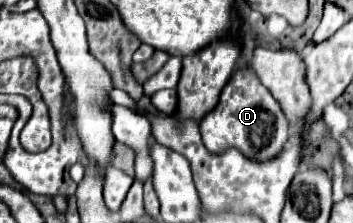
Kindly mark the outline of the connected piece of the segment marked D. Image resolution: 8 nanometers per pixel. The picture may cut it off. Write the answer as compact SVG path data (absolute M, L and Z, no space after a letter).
M250 68L236 70L230 82L224 86L218 106L206 114L200 122L200 134L204 138L204 146L214 154L222 154L228 148L240 150L244 156L254 158L258 162L266 162L280 154L288 140L288 120L280 110L276 98L256 80L256 74Z

